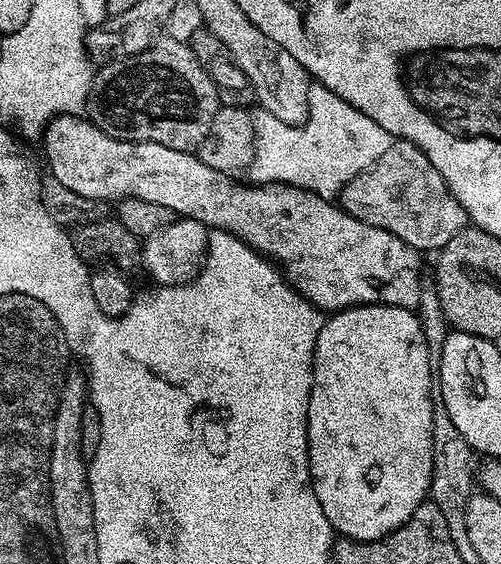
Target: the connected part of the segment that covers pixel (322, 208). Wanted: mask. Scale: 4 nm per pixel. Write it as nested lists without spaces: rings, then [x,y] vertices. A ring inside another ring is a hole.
[[[58,115],[56,119],[52,119],[47,125],[47,130],[41,136],[42,143],[44,149],[47,150],[47,157],[45,156],[46,170],[57,181],[61,181],[66,189],[71,189],[73,193],[80,194],[81,197],[91,198],[96,201],[104,201],[103,199],[112,199],[112,201],[118,201],[120,199],[144,199],[145,201],[153,201],[156,205],[165,205],[165,209],[174,211],[176,216],[185,219],[196,219],[198,223],[203,224],[208,229],[228,231],[229,234],[235,235],[238,239],[248,243],[254,251],[267,256],[283,272],[287,282],[304,299],[308,299],[313,306],[318,307],[324,313],[344,311],[347,307],[357,307],[365,303],[384,303],[390,307],[405,307],[408,309],[415,309],[420,306],[420,252],[416,251],[414,247],[409,246],[405,241],[401,241],[401,237],[393,237],[393,233],[389,233],[385,229],[377,229],[373,225],[365,225],[365,221],[357,221],[357,217],[353,217],[348,211],[344,211],[342,207],[336,205],[330,199],[323,199],[311,191],[304,191],[302,187],[289,187],[286,183],[264,183],[262,185],[248,185],[246,182],[244,182],[245,184],[234,183],[231,180],[234,178],[230,174],[218,171],[217,169],[209,169],[209,165],[205,165],[199,159],[198,154],[190,151],[169,149],[165,145],[157,145],[156,143],[132,143],[130,139],[114,139],[113,137],[109,137],[101,129],[93,126],[90,119],[80,117],[79,115]]]

